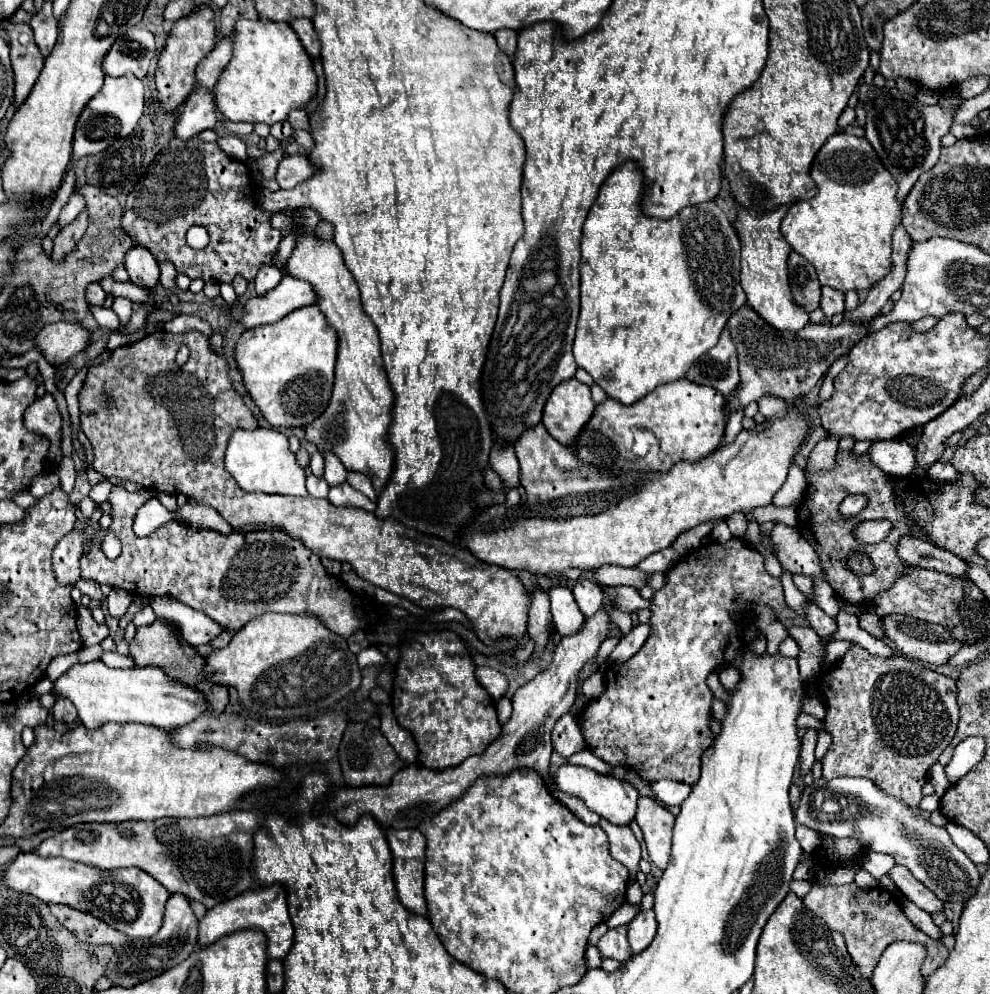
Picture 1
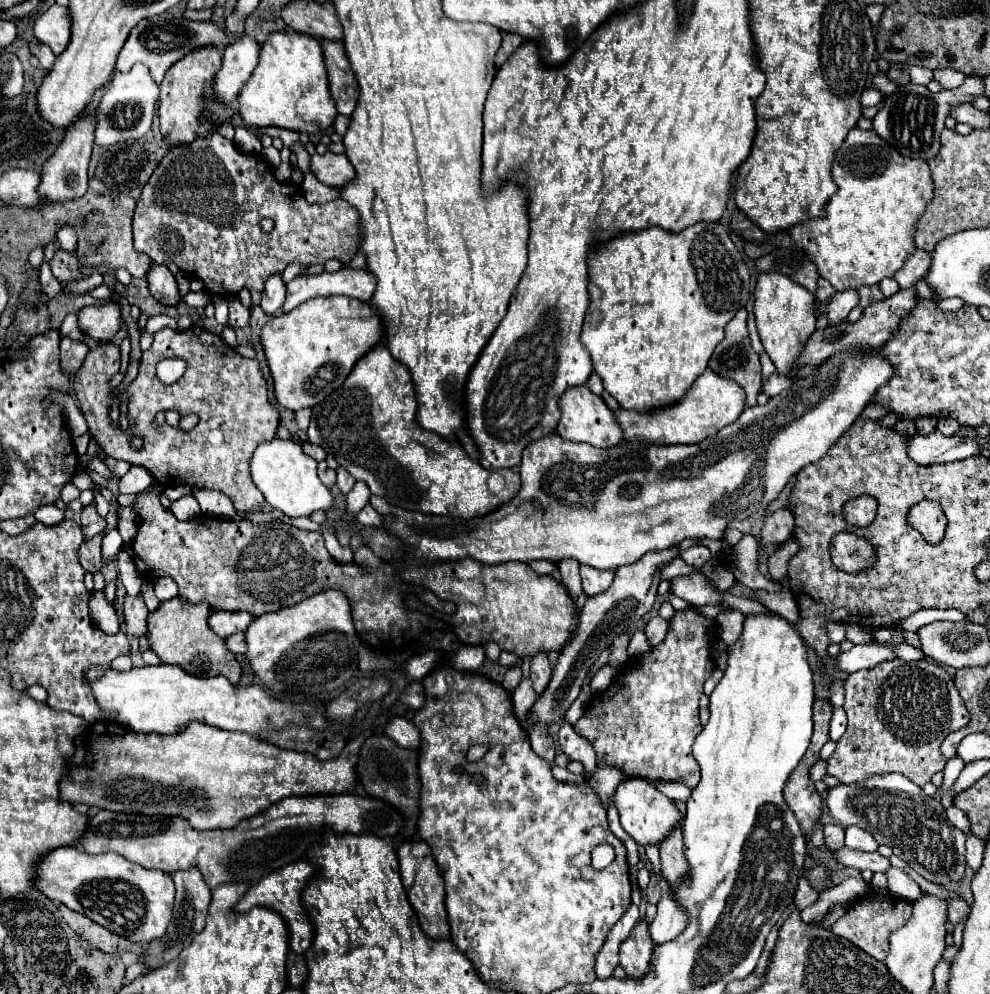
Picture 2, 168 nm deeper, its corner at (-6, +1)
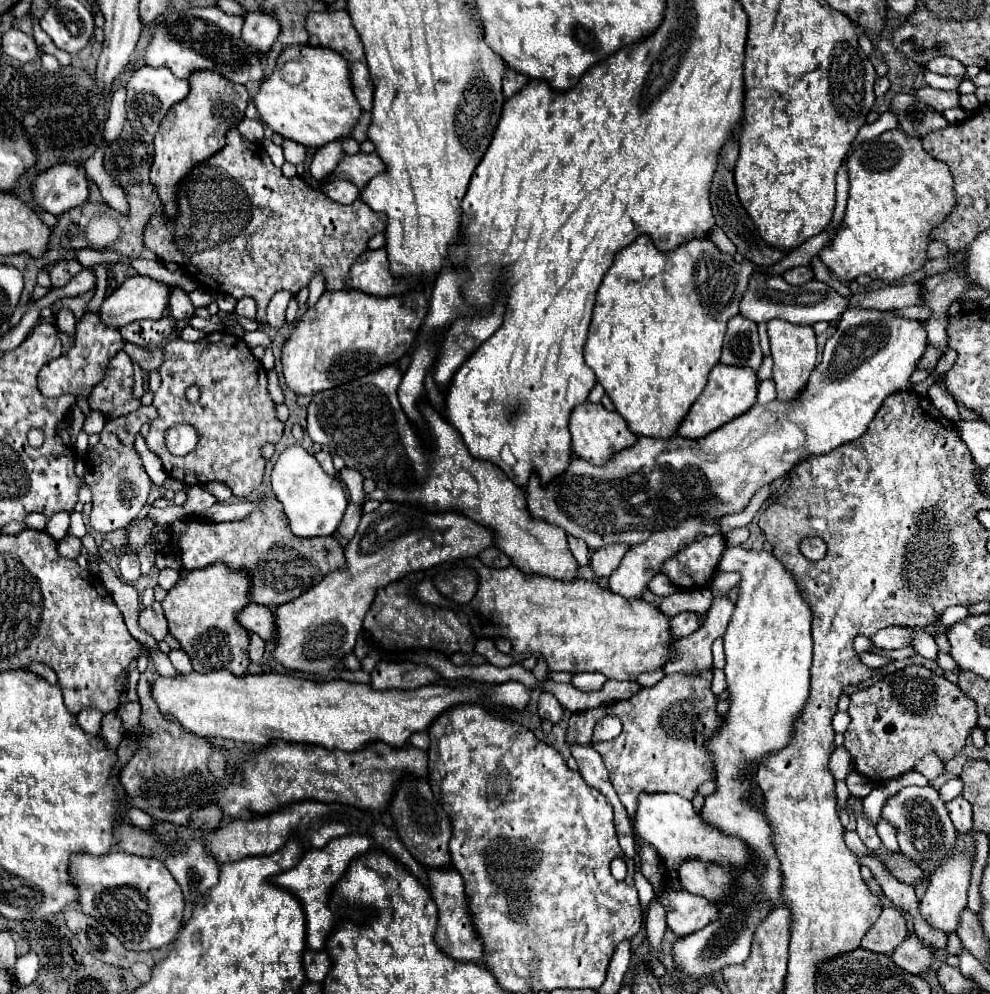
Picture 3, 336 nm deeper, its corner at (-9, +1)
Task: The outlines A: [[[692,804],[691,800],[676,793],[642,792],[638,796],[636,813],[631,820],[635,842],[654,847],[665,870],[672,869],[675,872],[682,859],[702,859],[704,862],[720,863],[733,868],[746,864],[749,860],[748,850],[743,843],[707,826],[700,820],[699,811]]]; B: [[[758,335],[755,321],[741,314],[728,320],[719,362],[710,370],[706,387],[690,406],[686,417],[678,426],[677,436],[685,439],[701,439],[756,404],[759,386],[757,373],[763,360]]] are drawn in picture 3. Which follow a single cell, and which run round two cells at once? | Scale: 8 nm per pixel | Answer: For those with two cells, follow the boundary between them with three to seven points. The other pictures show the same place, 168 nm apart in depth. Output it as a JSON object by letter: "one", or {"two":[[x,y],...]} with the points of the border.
{"A":"one","B":{"two":[[719,362],[733,366],[747,366],[756,374]]}}

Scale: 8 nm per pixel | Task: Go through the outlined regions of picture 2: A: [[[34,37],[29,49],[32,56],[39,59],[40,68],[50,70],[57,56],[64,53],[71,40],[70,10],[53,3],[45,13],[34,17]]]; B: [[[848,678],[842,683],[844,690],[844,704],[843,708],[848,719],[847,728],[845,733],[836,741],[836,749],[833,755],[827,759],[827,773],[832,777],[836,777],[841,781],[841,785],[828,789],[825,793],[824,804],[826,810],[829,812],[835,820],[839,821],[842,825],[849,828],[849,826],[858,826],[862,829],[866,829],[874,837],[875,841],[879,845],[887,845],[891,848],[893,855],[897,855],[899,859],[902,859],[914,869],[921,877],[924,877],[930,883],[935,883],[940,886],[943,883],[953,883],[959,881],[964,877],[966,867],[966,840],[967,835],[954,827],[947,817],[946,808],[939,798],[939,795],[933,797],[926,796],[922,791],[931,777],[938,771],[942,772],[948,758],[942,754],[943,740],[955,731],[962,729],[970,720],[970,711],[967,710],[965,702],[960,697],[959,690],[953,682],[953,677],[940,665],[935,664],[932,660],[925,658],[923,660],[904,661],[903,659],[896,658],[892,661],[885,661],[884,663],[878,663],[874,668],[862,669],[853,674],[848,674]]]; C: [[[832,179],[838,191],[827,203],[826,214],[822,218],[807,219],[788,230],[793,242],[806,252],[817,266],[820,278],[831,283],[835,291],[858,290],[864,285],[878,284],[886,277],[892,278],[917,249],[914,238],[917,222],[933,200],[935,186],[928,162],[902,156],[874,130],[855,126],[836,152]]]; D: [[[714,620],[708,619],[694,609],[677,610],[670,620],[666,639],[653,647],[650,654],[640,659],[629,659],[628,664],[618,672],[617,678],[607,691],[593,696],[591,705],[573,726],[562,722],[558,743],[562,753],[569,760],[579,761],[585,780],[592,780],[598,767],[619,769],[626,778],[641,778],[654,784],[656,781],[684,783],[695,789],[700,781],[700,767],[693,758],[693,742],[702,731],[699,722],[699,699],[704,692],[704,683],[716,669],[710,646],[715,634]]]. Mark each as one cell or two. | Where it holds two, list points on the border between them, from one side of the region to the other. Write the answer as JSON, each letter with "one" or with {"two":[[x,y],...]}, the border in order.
{"A":{"two":[[34,37],[43,42],[56,56]]},"B":{"two":[[842,783],[856,783],[872,775],[899,772],[921,788]]},"C":"one","D":{"two":[[572,726],[590,743],[594,749],[598,765]]}}

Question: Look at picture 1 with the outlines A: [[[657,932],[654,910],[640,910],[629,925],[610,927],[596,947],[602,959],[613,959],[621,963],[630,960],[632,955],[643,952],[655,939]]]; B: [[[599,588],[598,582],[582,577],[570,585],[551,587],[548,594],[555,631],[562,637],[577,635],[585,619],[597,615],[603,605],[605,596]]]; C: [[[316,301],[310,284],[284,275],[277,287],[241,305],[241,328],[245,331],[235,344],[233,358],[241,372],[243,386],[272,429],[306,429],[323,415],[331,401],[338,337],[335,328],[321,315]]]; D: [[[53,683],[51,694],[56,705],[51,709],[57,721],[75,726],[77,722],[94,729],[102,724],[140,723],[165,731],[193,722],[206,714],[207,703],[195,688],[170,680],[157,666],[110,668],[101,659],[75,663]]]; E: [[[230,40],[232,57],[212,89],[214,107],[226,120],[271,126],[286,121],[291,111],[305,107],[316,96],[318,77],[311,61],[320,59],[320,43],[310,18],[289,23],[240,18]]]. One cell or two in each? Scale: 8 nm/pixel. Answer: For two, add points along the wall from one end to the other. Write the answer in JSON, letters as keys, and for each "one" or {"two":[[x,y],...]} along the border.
{"A":{"two":[[628,925],[626,939],[632,954]]},"B":{"two":[[570,584],[574,602],[586,618]]},"C":{"two":[[315,304],[304,305],[277,321],[257,325],[245,331]]},"D":{"two":[[56,701],[59,698],[67,699],[75,708],[79,721]]},"E":{"two":[[289,23],[289,27],[296,34],[300,44],[311,59]]}}

